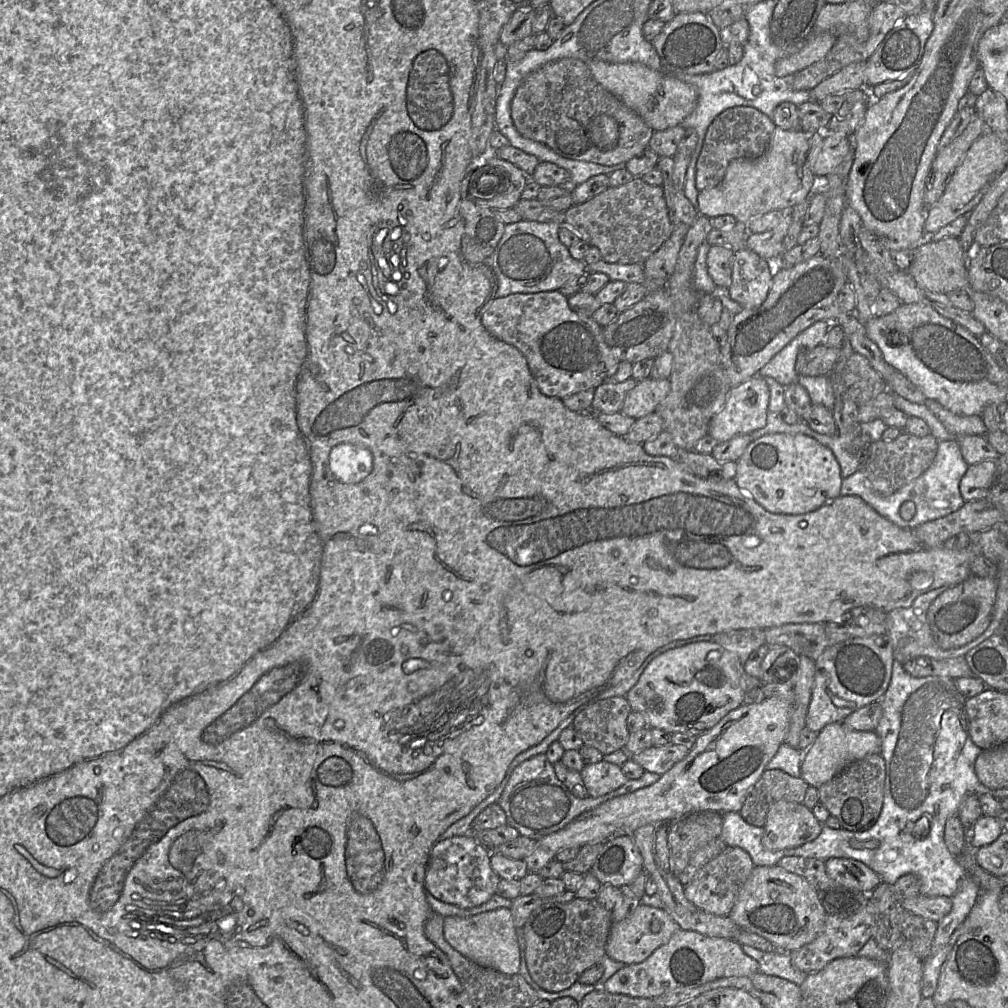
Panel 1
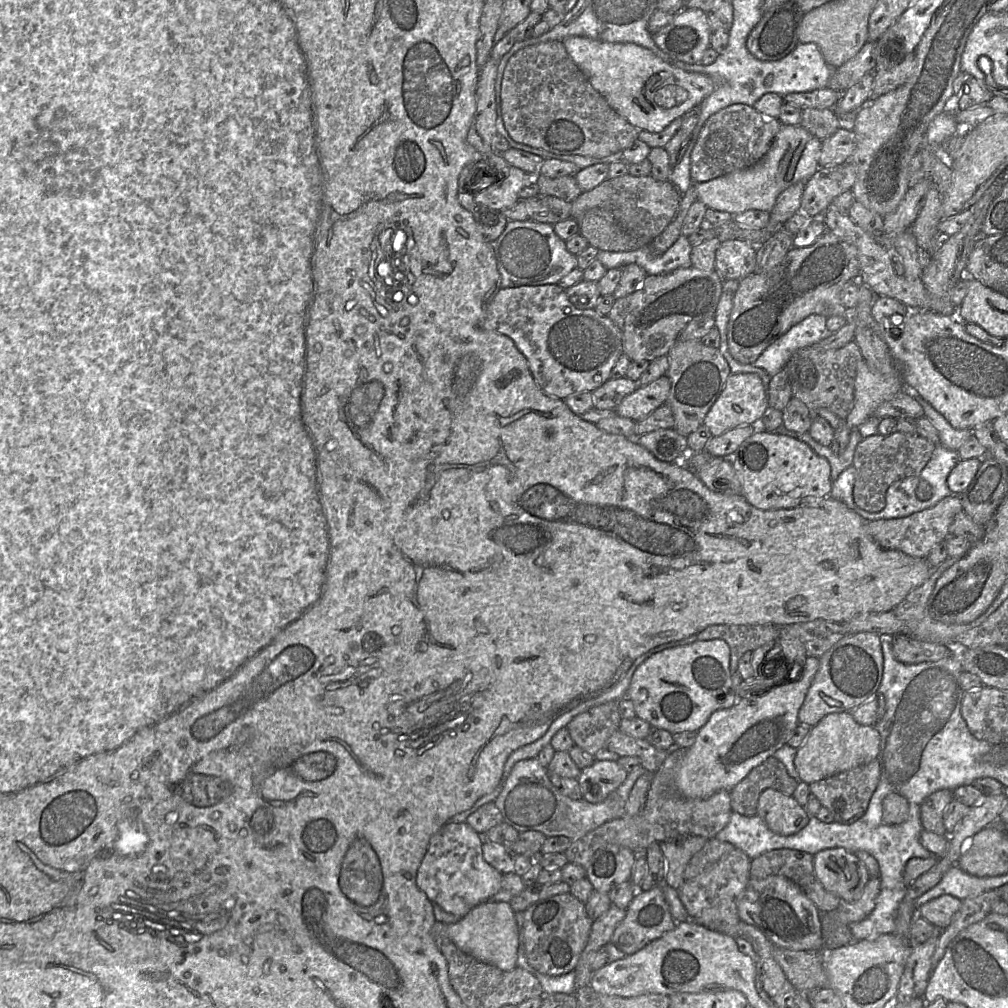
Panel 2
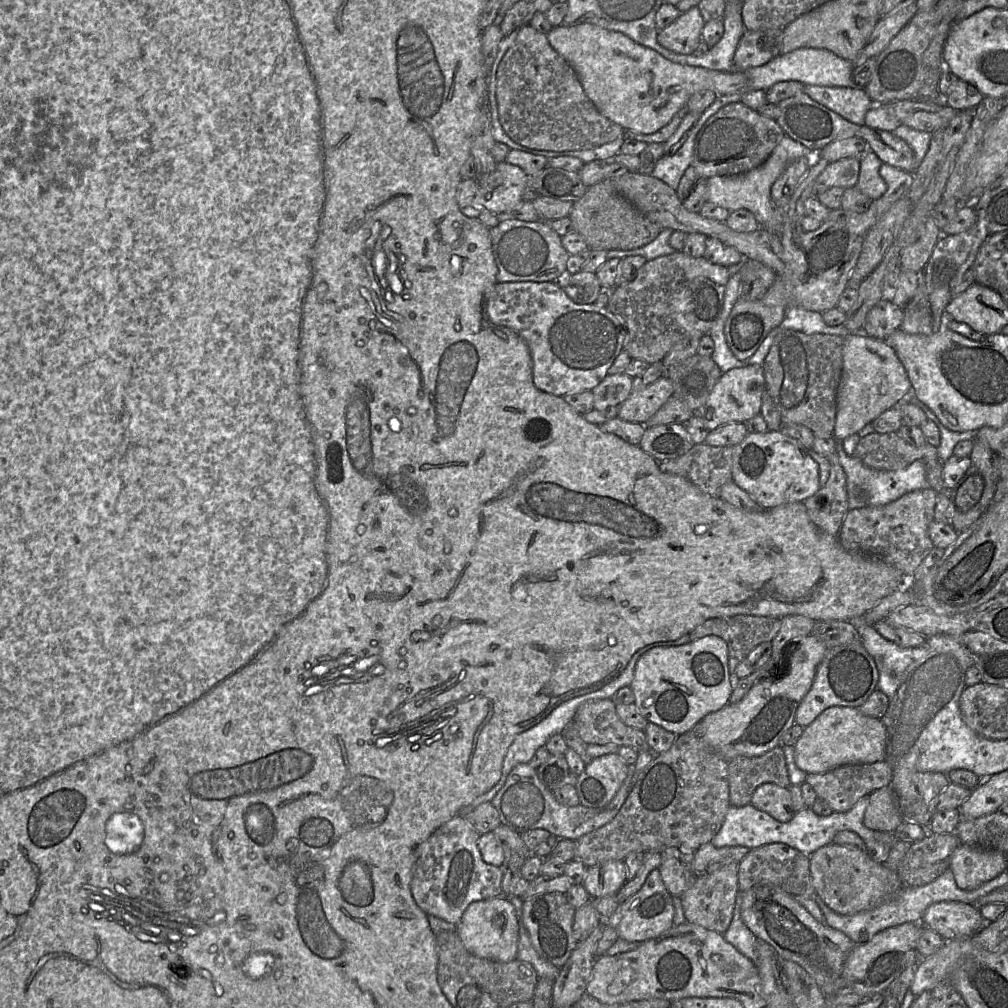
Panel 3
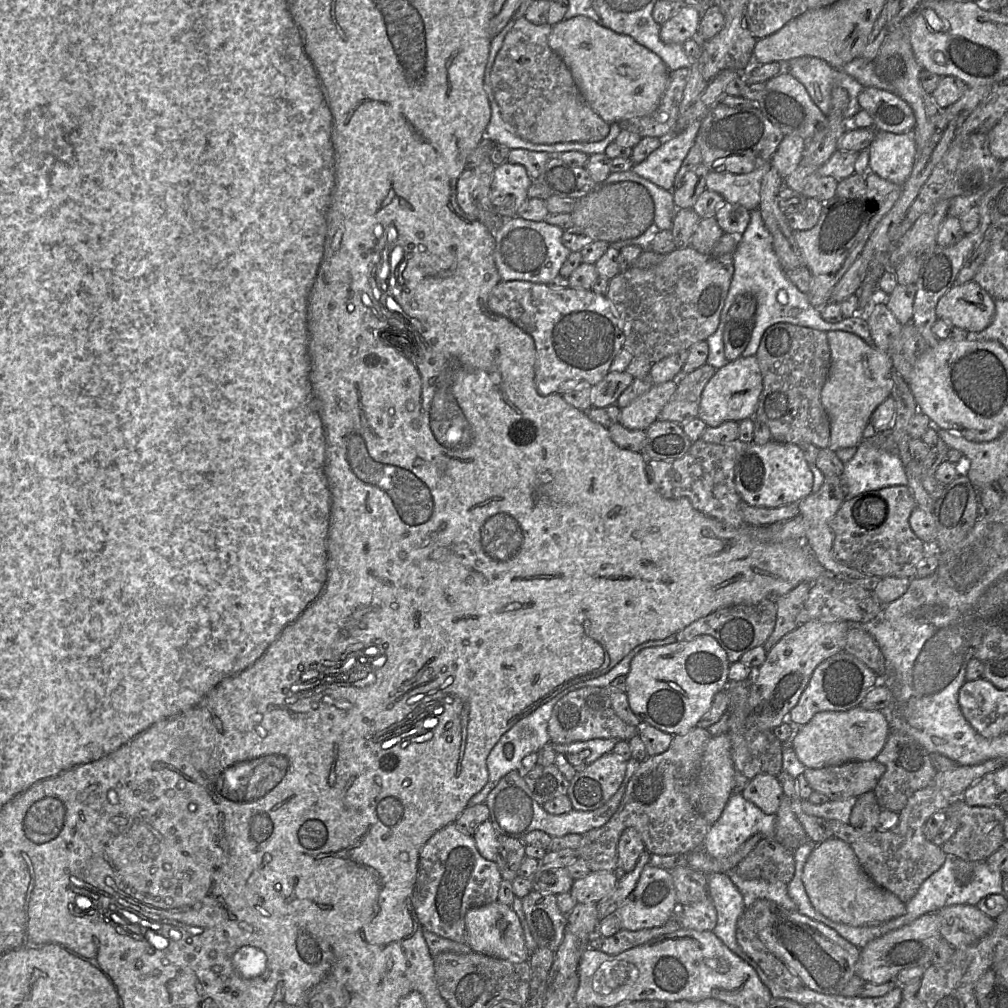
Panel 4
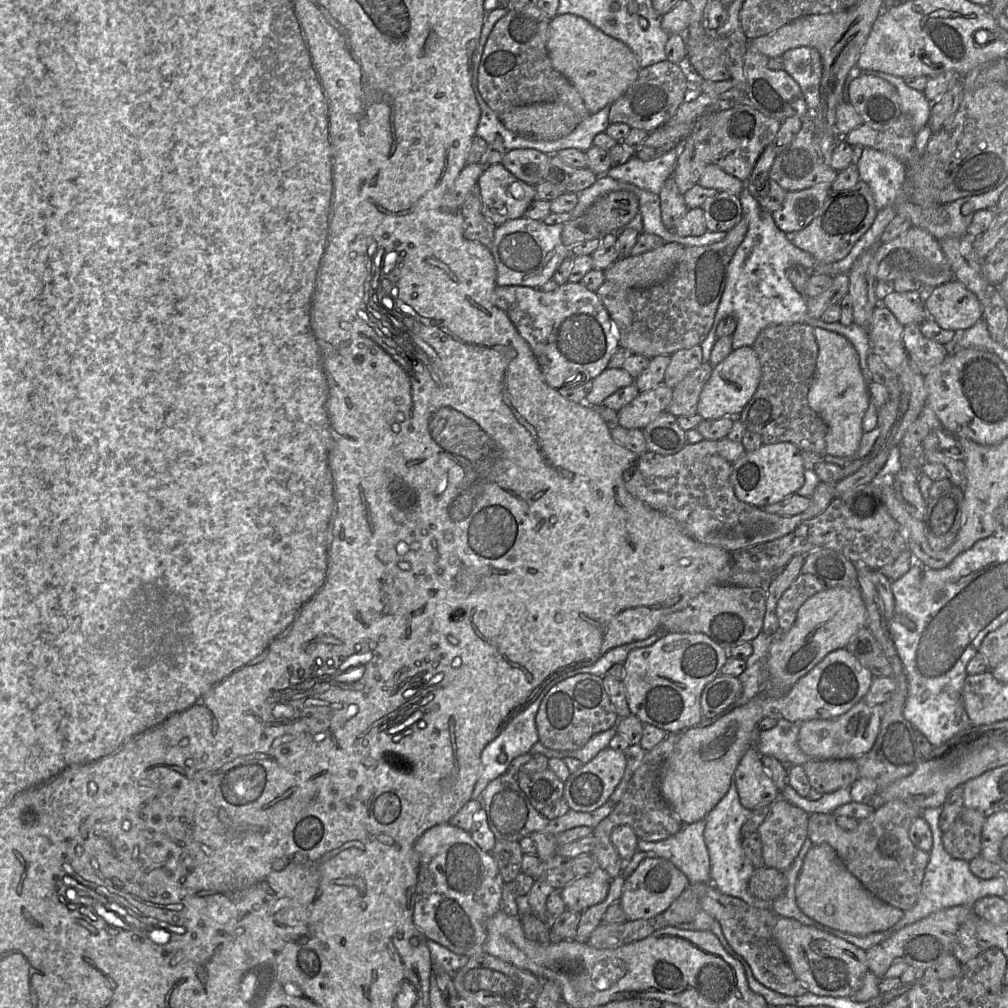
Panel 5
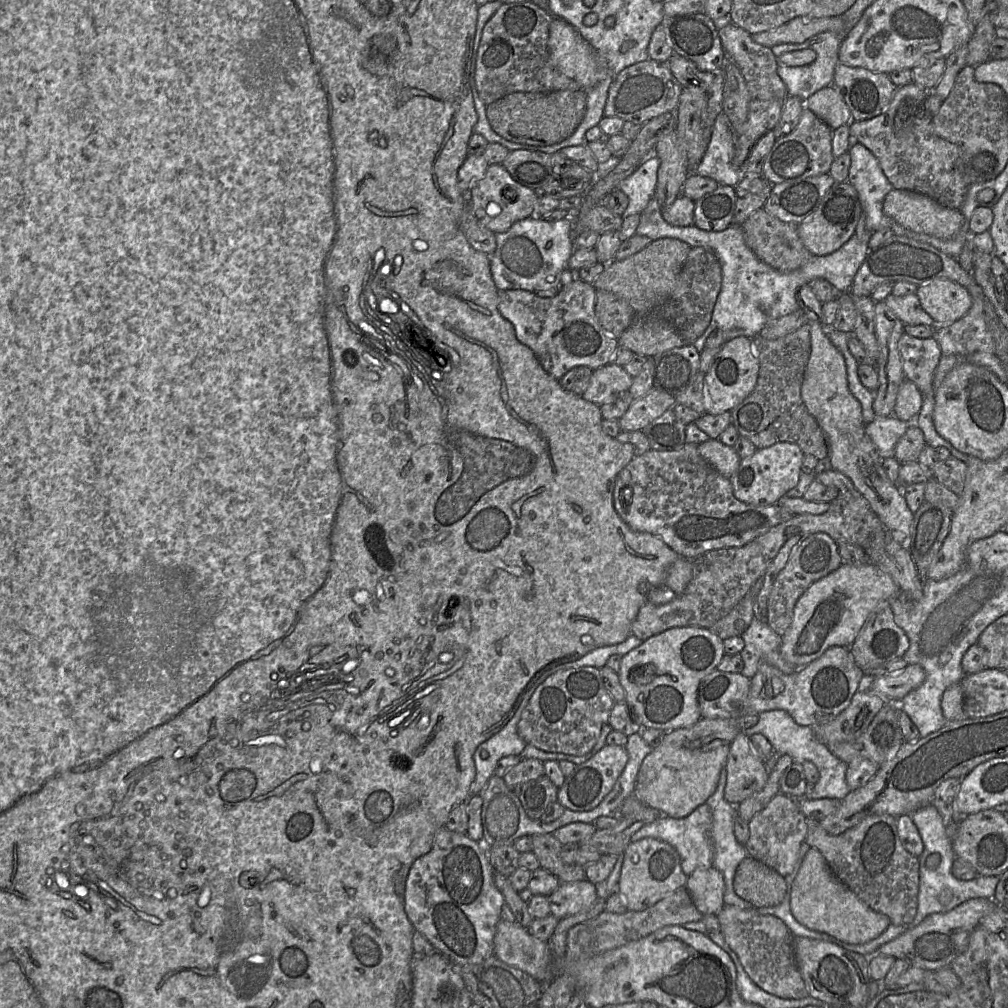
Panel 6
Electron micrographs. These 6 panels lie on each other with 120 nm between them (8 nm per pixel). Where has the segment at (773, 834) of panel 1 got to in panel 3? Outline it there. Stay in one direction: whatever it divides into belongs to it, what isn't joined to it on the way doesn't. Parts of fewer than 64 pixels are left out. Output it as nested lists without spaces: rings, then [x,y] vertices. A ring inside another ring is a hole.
[[[774,783],[759,785],[752,794],[751,803],[780,822],[788,822],[795,815],[789,788]]]

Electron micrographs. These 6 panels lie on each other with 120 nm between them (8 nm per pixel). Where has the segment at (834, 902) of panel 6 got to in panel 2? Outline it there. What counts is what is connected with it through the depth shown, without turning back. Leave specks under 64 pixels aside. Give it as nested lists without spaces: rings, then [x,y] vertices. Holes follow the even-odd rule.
[[[829,848],[819,851],[814,857],[814,871],[823,887],[836,896],[842,903],[852,903],[860,898],[870,875],[863,863],[844,848]]]

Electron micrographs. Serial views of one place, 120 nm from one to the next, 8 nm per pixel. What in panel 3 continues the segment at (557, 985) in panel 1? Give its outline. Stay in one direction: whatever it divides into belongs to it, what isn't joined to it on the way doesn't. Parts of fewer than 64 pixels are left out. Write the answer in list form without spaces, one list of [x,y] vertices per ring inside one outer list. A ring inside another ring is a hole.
[[[565,893],[537,894],[523,901],[523,921],[530,941],[537,953],[556,967],[563,967],[577,947],[573,934],[576,909],[567,901]]]

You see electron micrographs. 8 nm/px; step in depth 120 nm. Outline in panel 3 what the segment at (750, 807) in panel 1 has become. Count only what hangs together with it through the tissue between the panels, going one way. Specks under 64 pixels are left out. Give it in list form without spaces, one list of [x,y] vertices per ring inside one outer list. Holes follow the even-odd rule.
[[[782,744],[760,756],[738,756],[728,761],[728,782],[731,805],[751,803],[755,789],[763,783],[789,788],[787,764]]]

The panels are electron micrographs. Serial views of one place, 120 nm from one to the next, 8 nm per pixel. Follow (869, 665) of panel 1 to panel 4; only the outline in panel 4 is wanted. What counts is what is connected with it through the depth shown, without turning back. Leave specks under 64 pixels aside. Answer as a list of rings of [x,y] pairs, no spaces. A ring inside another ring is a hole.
[[[846,651],[838,652],[821,662],[813,671],[797,704],[790,710],[788,720],[794,726],[803,726],[822,711],[847,711],[861,704],[868,691],[880,678],[862,661]]]

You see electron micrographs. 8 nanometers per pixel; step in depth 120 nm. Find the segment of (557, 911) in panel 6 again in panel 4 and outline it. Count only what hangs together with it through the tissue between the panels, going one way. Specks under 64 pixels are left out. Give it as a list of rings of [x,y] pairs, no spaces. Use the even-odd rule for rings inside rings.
[[[619,871],[590,872],[584,878],[575,880],[570,894],[577,903],[599,903],[615,889]]]

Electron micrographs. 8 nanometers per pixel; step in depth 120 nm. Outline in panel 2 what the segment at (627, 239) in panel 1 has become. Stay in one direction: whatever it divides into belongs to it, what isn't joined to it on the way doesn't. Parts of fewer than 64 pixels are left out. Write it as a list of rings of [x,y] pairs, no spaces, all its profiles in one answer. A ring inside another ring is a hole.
[[[627,173],[623,176],[605,179],[595,188],[582,192],[573,202],[571,218],[581,219],[583,214],[593,208],[607,211],[616,223],[627,233],[637,238],[638,245],[648,246],[658,235],[660,235],[675,217],[680,205],[681,193],[670,181],[658,181],[650,176],[632,176]]]

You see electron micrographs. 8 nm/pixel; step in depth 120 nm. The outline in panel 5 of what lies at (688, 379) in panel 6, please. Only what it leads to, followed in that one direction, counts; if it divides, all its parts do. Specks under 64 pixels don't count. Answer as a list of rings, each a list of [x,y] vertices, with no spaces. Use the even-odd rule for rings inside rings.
[[[700,345],[674,352],[665,371],[663,384],[674,389],[691,371],[703,363],[703,352]]]

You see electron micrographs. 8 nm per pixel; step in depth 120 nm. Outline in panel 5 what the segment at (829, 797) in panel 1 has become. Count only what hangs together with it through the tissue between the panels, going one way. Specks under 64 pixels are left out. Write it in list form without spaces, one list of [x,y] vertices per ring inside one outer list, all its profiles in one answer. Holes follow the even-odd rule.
[[[854,759],[809,760],[802,767],[810,786],[823,794],[850,788],[860,778]]]

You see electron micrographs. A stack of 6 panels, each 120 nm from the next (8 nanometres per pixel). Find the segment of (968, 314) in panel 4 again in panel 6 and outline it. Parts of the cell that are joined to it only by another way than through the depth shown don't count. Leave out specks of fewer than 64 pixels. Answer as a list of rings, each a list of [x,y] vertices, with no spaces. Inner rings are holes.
[[[945,278],[919,285],[915,294],[921,307],[932,317],[936,326],[954,323],[962,318],[972,305],[972,297],[968,290]]]

